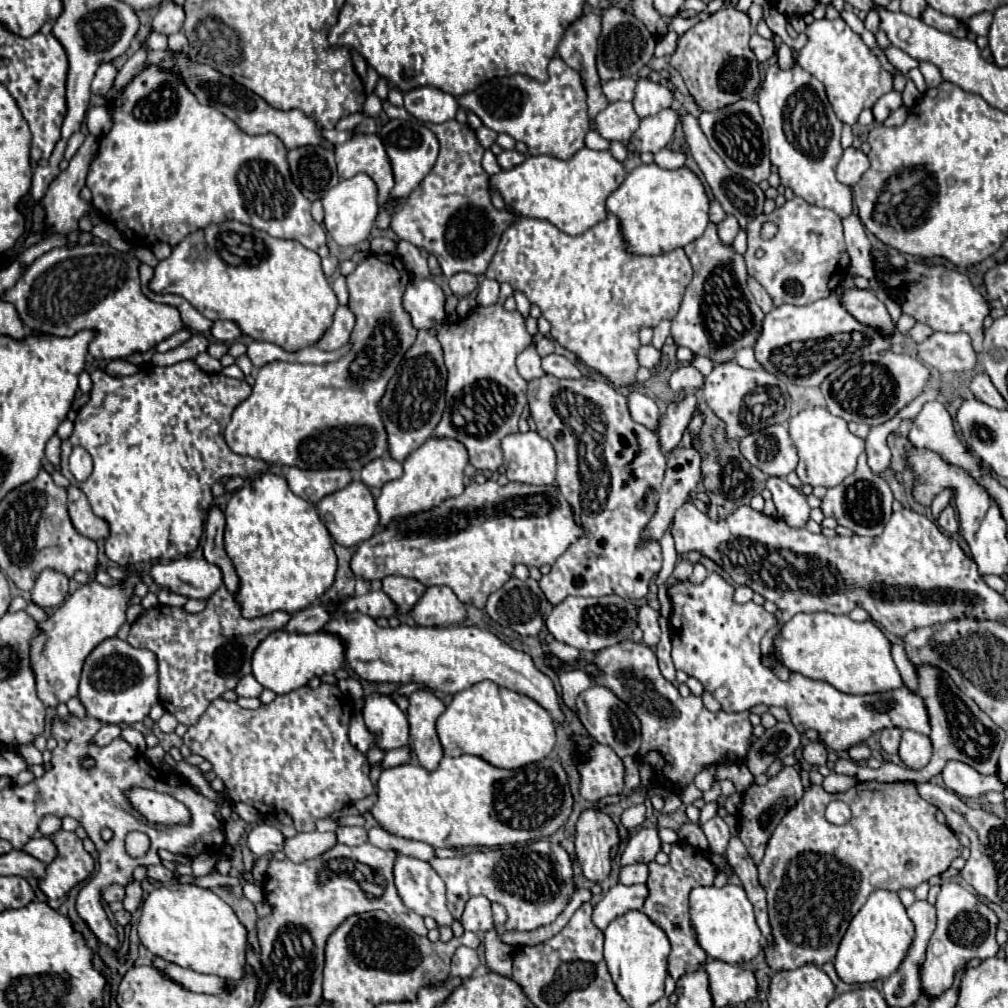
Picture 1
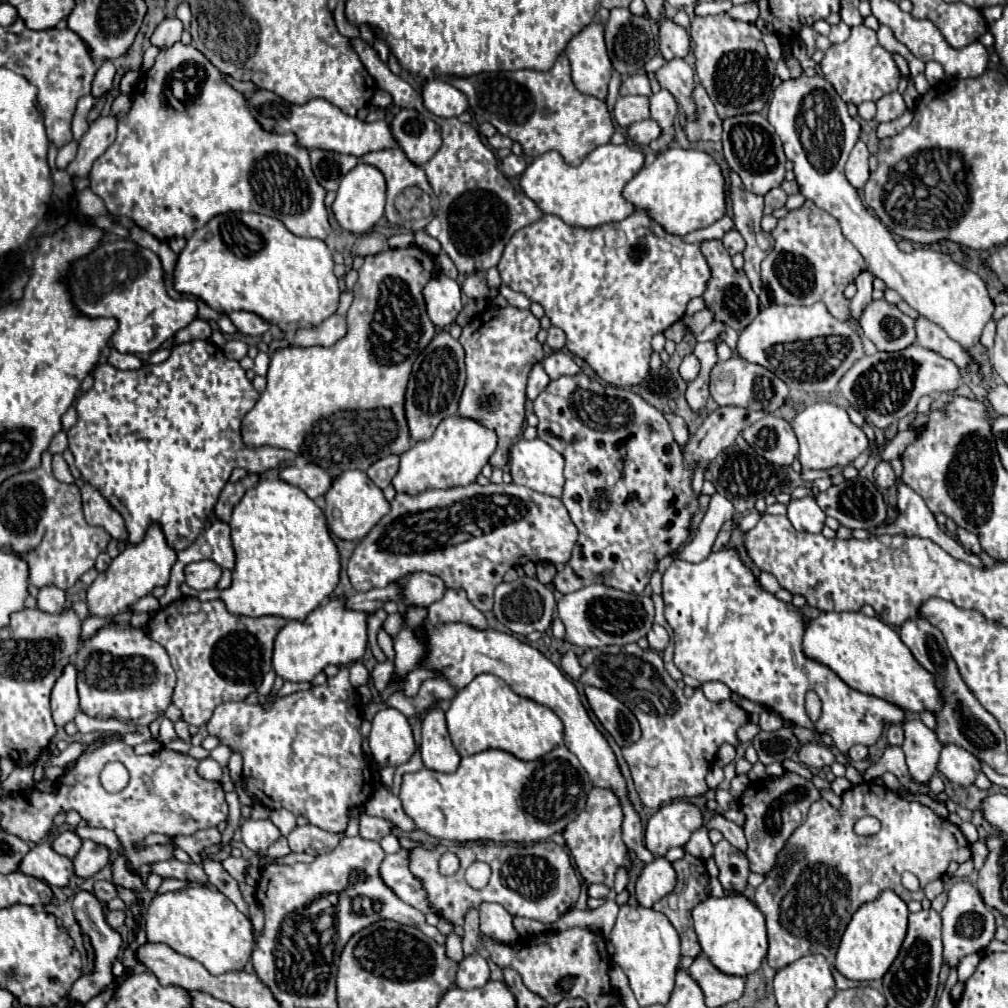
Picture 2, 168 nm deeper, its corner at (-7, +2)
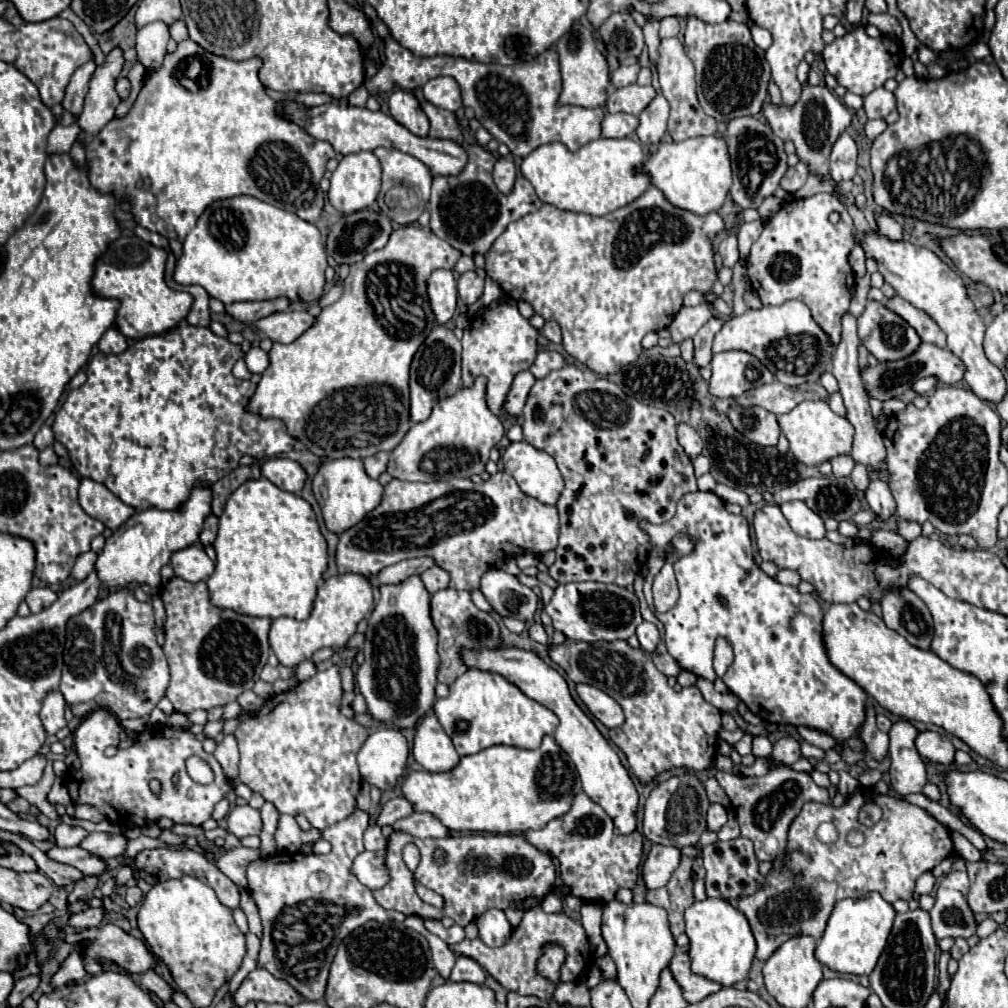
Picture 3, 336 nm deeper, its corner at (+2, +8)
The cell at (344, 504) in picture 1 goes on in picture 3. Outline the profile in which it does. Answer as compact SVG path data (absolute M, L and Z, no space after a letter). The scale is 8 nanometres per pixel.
M348 457L322 463L318 473L312 479L312 491L322 509L324 525L332 533L342 533L348 527L354 527L382 499L382 485L376 479L366 475L360 459L348 459Z

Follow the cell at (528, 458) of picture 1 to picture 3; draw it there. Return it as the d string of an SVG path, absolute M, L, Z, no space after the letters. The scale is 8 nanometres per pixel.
M526 441L510 443L502 455L502 465L526 495L544 505L556 505L564 491L564 479L556 461Z

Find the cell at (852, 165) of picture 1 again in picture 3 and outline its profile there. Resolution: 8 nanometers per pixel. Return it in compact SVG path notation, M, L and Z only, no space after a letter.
M844 131L836 143L832 145L832 153L830 153L830 175L834 181L850 181L856 175L856 143L854 139Z

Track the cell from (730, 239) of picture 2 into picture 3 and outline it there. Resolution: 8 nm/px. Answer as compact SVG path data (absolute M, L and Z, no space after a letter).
M734 235L726 237L720 245L718 245L718 253L722 257L722 265L724 267L734 267L738 261L738 241Z

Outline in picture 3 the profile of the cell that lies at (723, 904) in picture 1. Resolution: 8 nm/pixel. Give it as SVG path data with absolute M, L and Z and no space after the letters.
M704 899L694 901L692 907L684 913L686 917L686 935L690 939L690 969L692 973L706 977L714 983L720 983L724 987L736 985L748 977L754 953L756 953L756 941L750 931L748 919L736 911L728 901L724 899Z

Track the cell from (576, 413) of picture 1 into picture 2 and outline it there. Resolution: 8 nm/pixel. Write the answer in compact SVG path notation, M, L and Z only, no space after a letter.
M577 373L573 377L559 377L559 379L551 381L543 389L543 393L539 393L539 397L533 401L533 409L535 409L535 415L539 417L539 425L537 425L539 439L549 443L553 449L557 449L565 457L565 487L563 487L561 499L563 499L573 523L579 529L579 539L573 547L573 555L565 563L565 569L553 577L553 587L563 595L579 591L579 589L583 589L587 585L595 585L595 583L607 585L613 589L621 589L627 593L641 593L645 589L645 585L649 583L653 571L657 569L659 559L663 559L667 553L675 551L685 541L687 529L689 529L689 517L693 515L693 509L697 509L697 499L693 499L693 495L691 495L691 473L685 469L685 465L681 461L681 447L673 441L673 433L671 433L663 413L659 409L651 407L645 399L641 399L631 389L607 387L607 385L601 385L597 379L591 379L583 373Z

